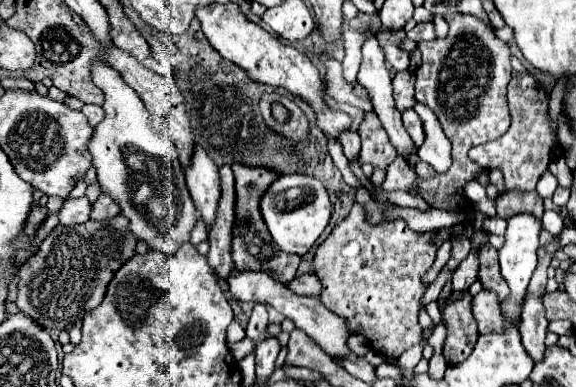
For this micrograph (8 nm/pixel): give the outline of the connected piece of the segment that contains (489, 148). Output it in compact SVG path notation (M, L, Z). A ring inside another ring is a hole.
M511 58L513 72L511 72L511 82L507 90L507 100L511 108L511 128L497 140L487 142L483 146L477 146L469 152L469 156L493 170L499 168L505 176L505 186L507 188L519 188L519 190L535 190L537 180L543 176L547 170L547 164L551 160L551 150L555 146L555 134L549 128L549 114L547 114L547 94L541 88L541 84L525 72L521 62L517 58Z

